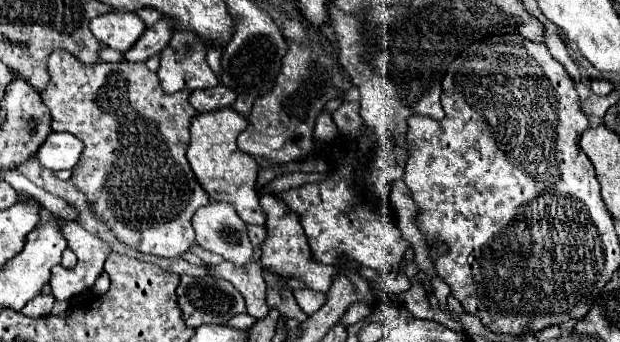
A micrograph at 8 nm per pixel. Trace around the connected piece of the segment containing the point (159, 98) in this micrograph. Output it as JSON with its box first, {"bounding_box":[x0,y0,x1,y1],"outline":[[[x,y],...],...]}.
{"bounding_box":[41,49,237,257],"outline":[[[63,49],[51,53],[49,75],[51,83],[45,91],[41,91],[41,97],[51,109],[51,129],[69,131],[85,143],[81,161],[75,165],[71,179],[81,191],[87,193],[97,215],[109,223],[117,239],[121,239],[123,243],[141,253],[159,255],[159,257],[177,257],[189,251],[189,247],[193,245],[191,235],[195,235],[191,227],[191,217],[199,207],[209,203],[207,191],[195,179],[195,173],[191,171],[191,165],[185,157],[185,151],[189,147],[191,119],[195,117],[197,111],[205,113],[231,107],[237,99],[237,93],[233,89],[227,89],[225,85],[193,93],[189,91],[165,93],[161,91],[157,73],[149,71],[145,63],[125,61],[125,63],[83,65]]]}

